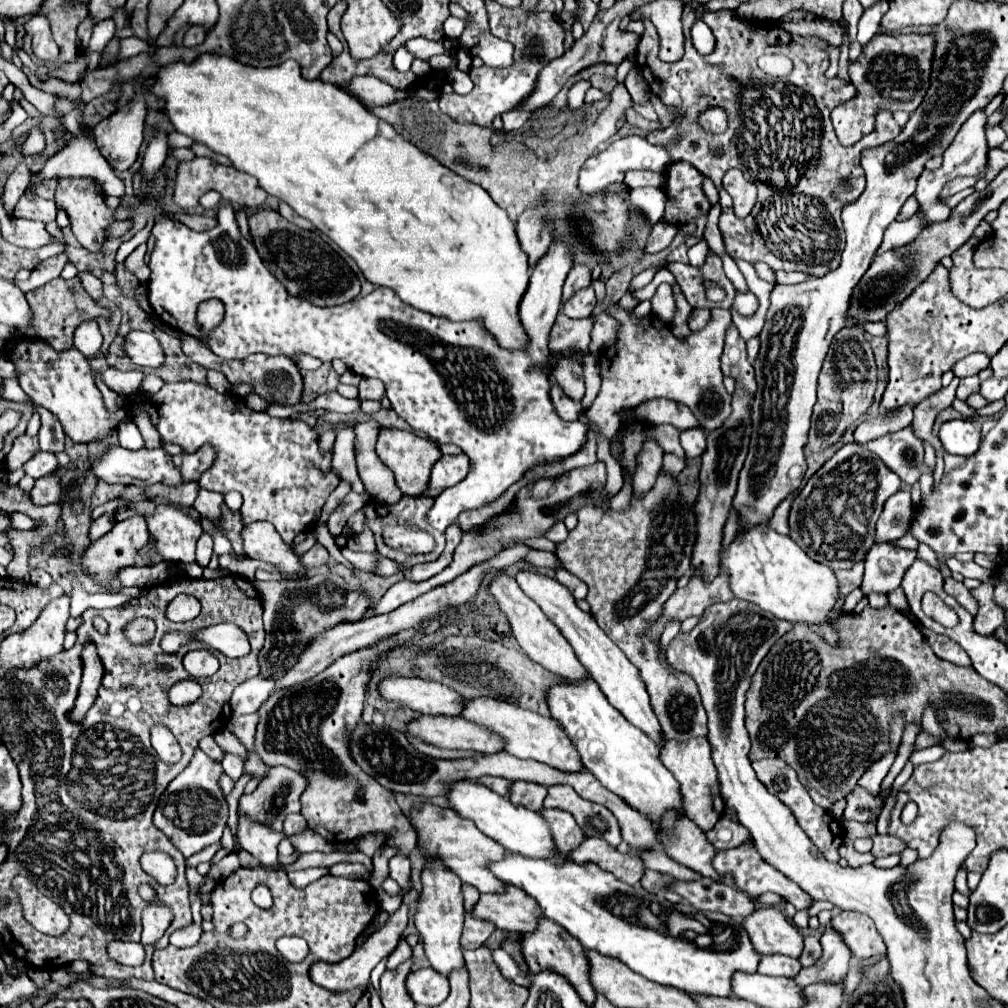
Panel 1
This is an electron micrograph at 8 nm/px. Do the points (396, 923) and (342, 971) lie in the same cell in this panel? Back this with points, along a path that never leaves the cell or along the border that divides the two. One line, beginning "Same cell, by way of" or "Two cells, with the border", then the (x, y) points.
Same cell, by way of (371, 951)

